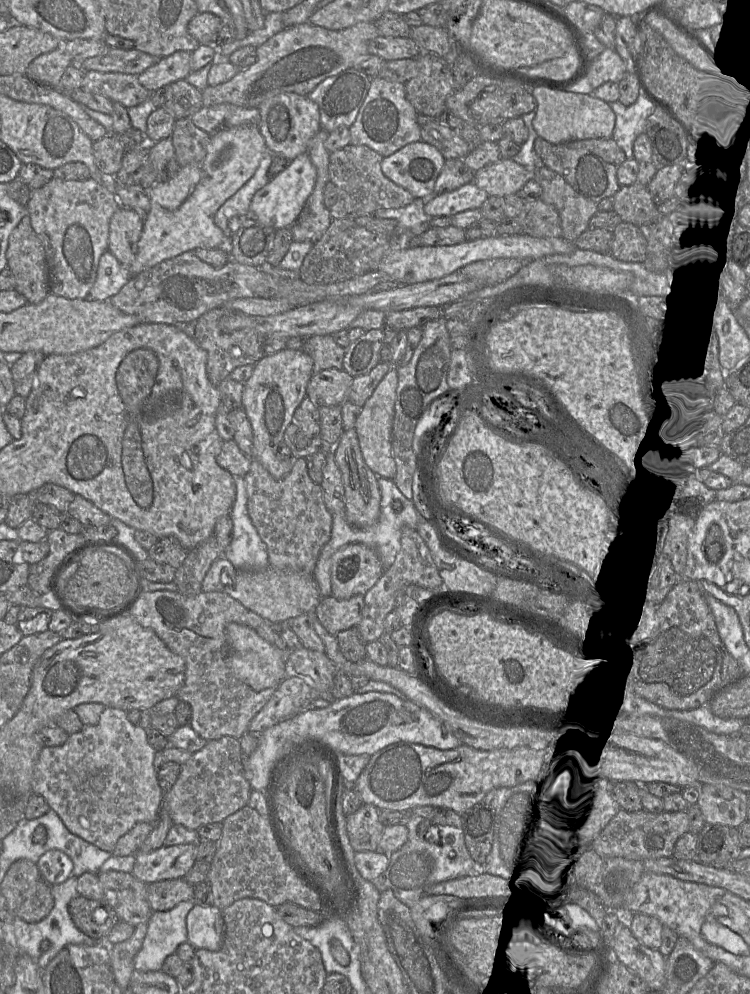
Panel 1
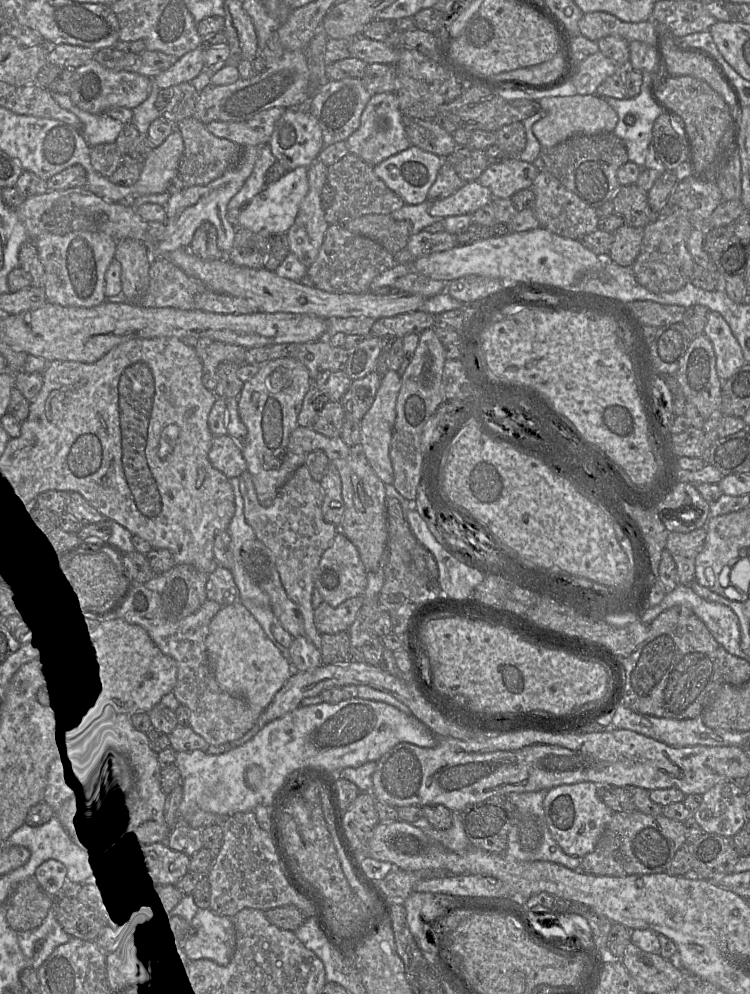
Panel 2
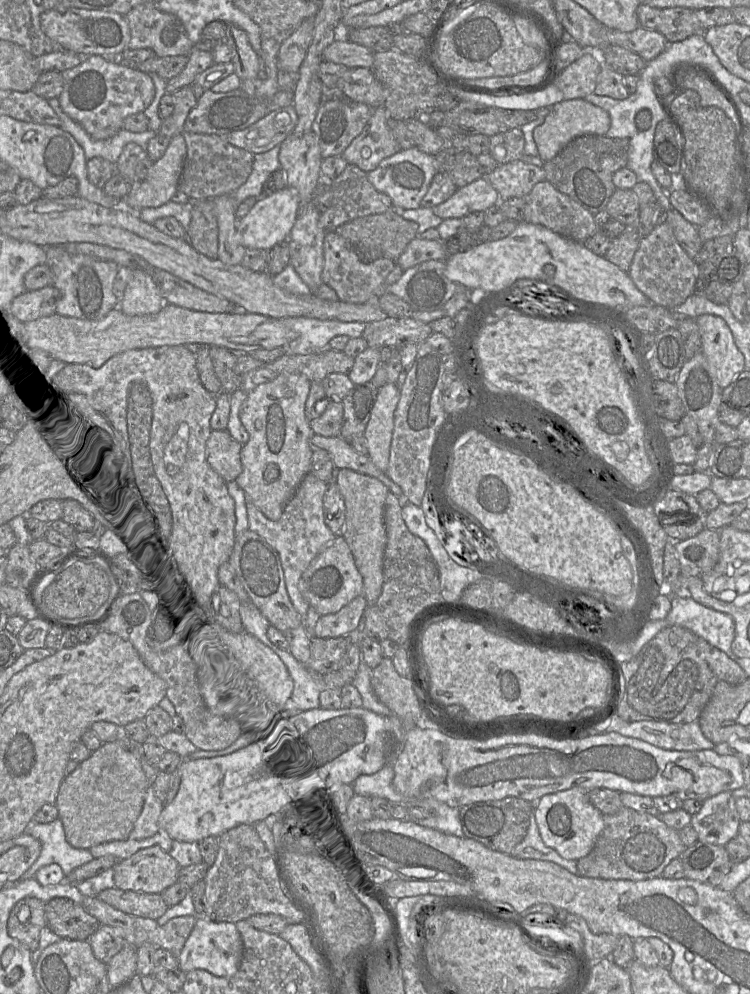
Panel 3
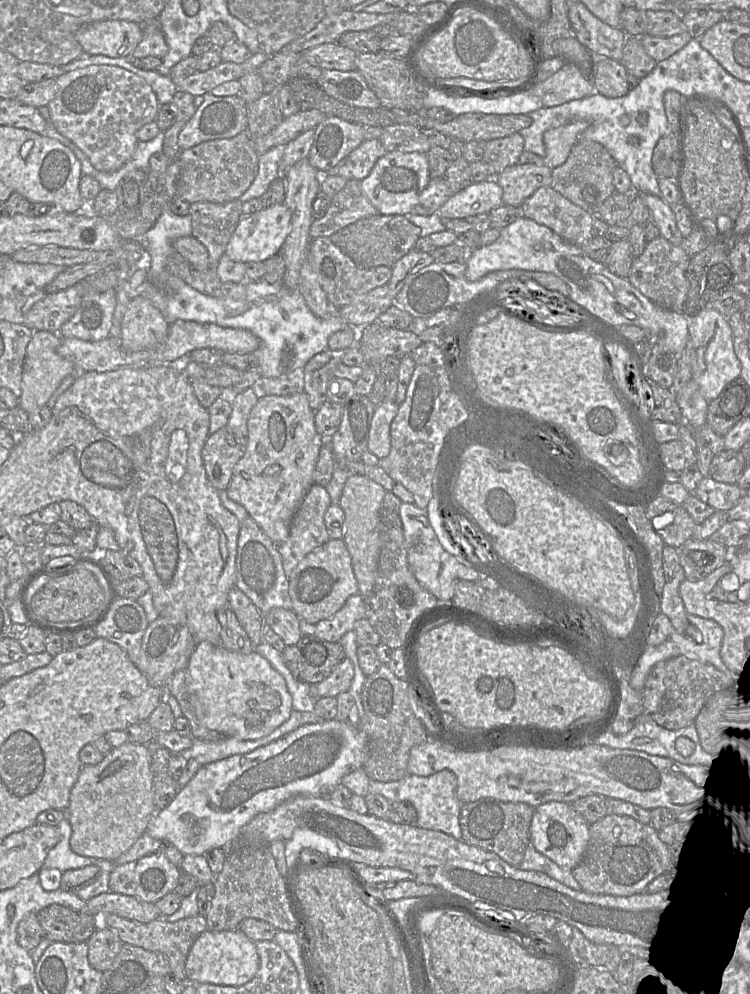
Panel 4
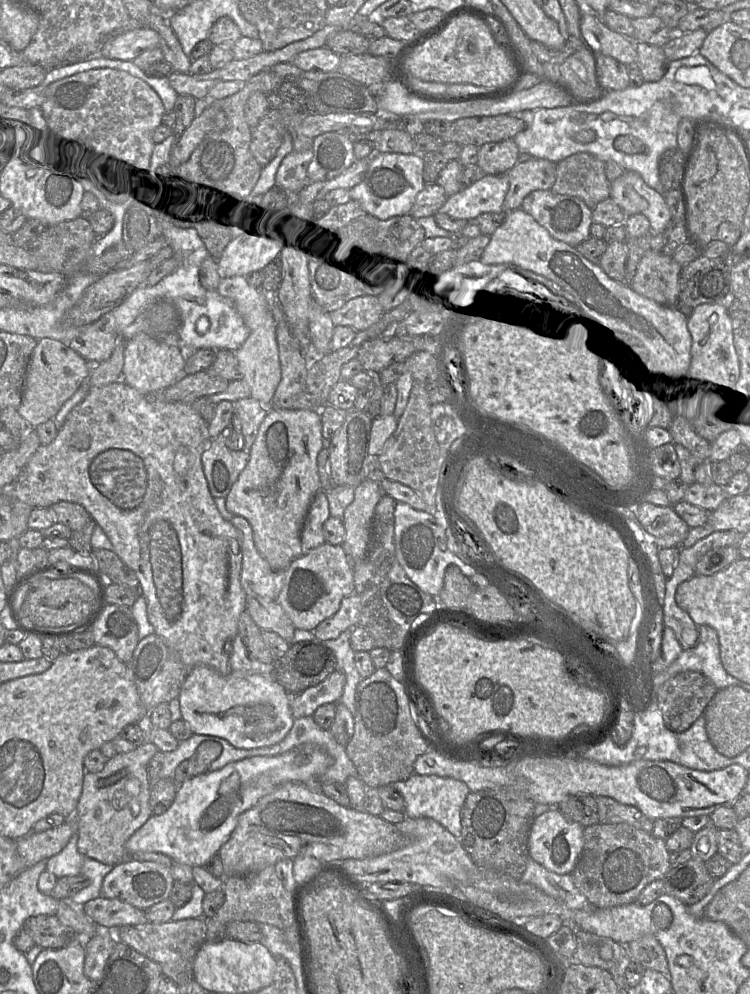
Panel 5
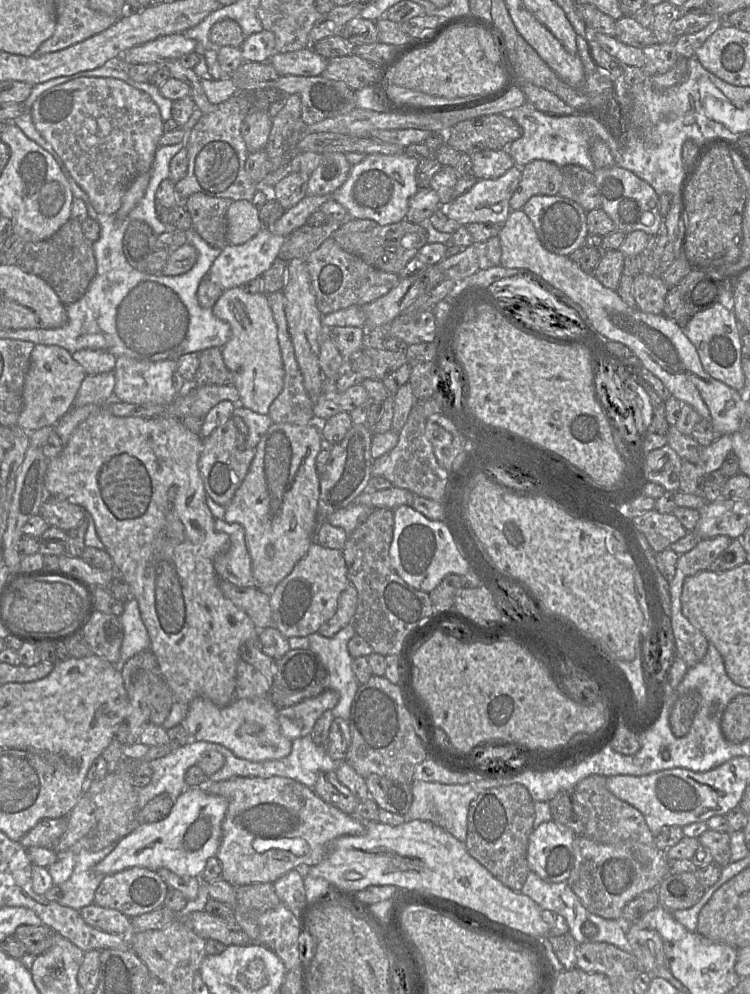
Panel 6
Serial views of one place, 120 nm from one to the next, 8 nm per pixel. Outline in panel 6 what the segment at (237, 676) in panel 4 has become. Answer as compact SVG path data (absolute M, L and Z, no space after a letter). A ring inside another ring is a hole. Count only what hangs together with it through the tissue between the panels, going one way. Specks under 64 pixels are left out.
M270 692L265 697L255 699L234 699L224 707L217 706L207 698L197 697L187 707L184 724L192 741L221 744L238 758L261 762L281 759L291 752L292 741L281 734L277 713L278 708L271 701Z

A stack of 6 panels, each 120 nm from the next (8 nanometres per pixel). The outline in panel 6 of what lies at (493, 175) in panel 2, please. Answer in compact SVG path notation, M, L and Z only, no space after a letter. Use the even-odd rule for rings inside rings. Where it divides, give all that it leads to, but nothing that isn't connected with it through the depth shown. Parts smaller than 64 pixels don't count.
M534 160L521 168L521 179L510 201L510 212L521 210L535 195L558 195L562 183L560 167L546 160Z

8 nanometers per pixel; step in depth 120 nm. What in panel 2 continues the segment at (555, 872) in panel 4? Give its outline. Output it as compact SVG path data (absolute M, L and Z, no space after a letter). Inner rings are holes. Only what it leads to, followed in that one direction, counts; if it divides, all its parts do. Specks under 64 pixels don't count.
M548 790L509 793L509 800L515 805L516 817L508 834L505 857L511 857L522 862L549 861L571 870L580 870L582 858L566 854L553 839L548 829L543 808L543 800Z

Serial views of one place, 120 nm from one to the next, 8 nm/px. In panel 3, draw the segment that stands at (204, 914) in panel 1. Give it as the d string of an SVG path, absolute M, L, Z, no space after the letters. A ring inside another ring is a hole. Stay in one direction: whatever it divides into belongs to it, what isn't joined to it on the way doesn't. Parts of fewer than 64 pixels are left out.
M198 916L179 955L179 968L184 972L203 969L217 977L231 977L238 971L242 955L243 941L234 923L213 922Z

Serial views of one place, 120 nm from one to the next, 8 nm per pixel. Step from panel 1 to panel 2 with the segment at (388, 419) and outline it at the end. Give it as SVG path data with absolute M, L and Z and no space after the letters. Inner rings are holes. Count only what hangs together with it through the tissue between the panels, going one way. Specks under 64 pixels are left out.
M389 369L381 378L381 384L373 404L360 421L360 444L369 465L385 485L393 484L394 480L394 472L390 460L390 443L396 419L396 402L400 389L401 379L399 374L397 371Z

